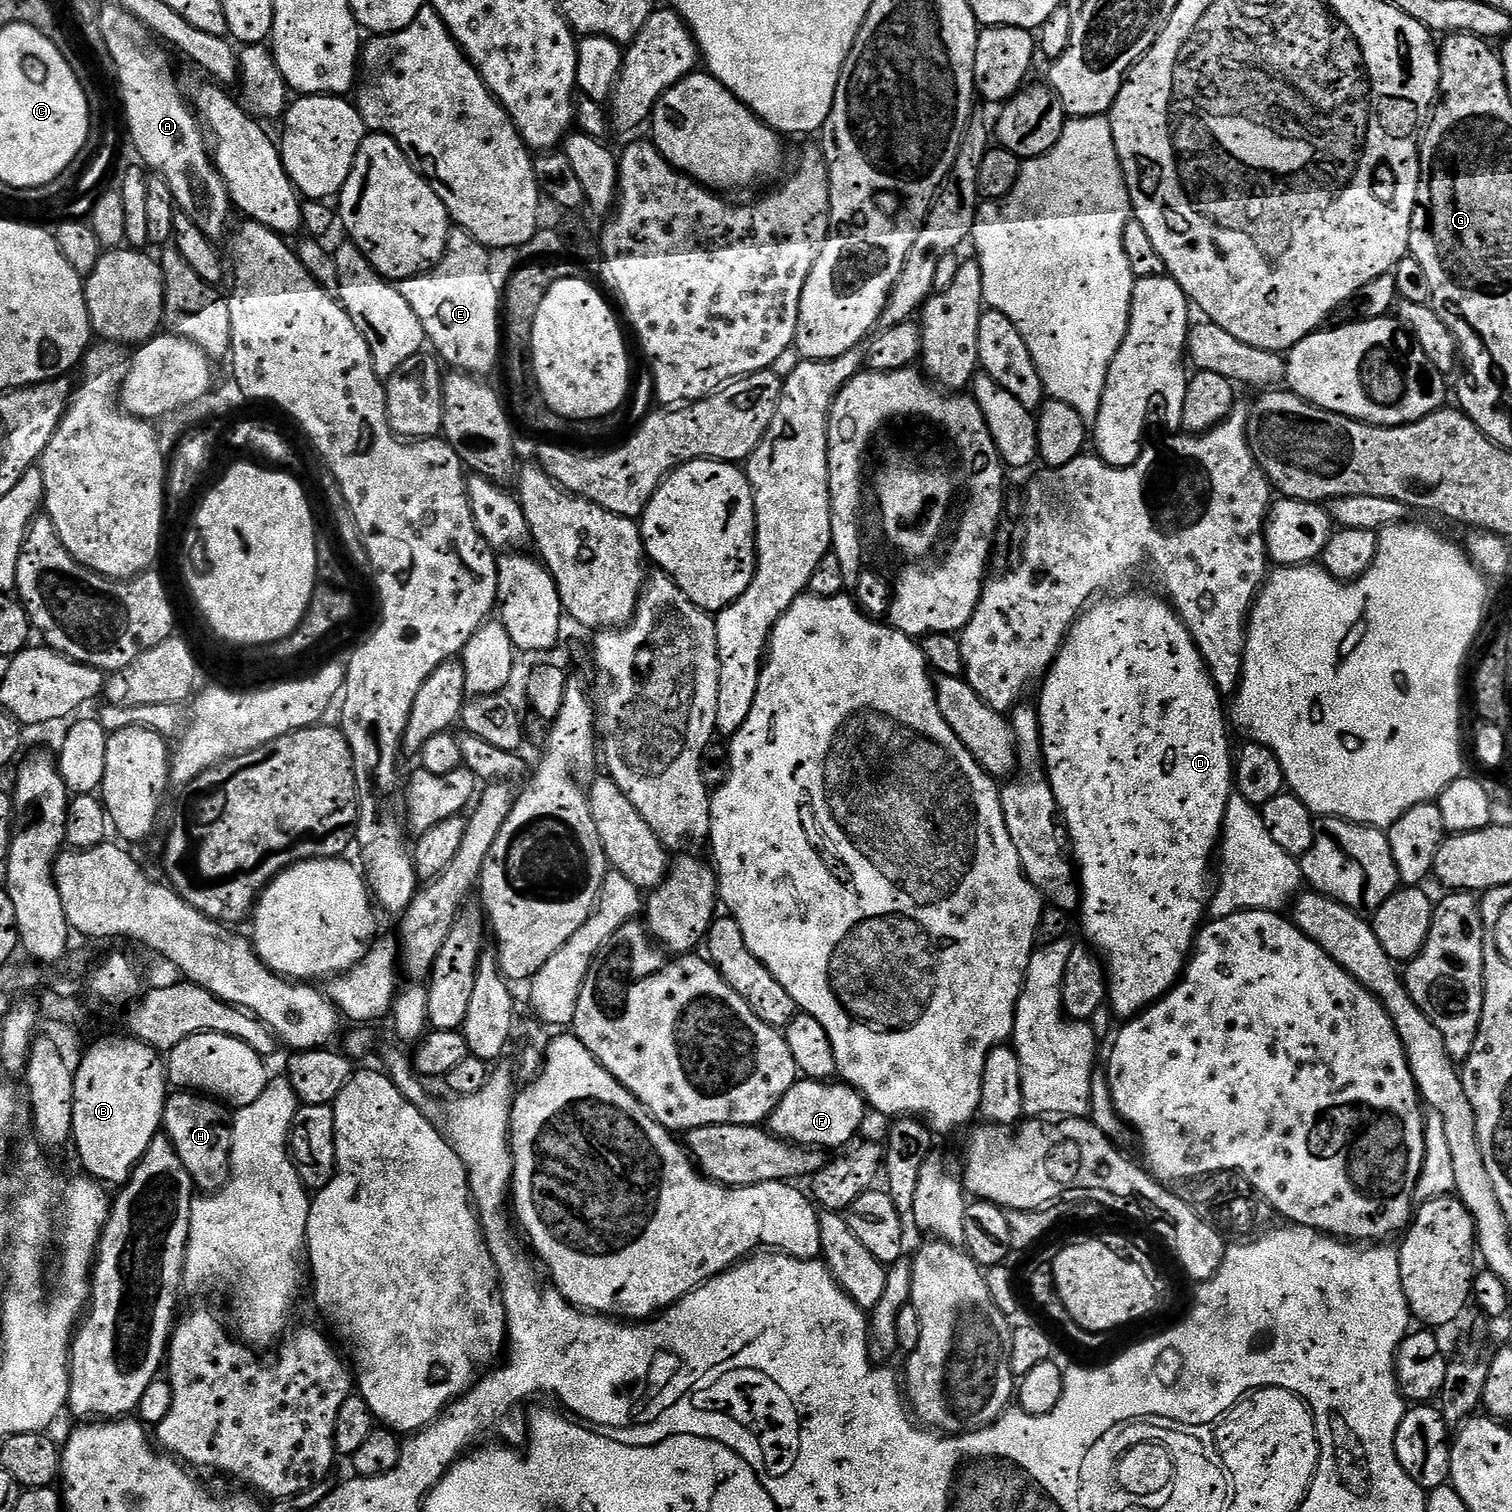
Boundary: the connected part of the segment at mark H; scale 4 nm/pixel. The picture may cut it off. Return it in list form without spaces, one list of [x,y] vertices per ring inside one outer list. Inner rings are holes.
[[[176,1090],[164,1101],[163,1135],[174,1146],[193,1185],[211,1194],[224,1187],[232,1162],[232,1121],[223,1103],[194,1091]]]

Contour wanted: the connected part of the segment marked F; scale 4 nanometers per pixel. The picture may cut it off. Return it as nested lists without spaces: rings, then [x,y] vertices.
[[[800,1078],[790,1090],[786,1090],[782,1102],[778,1102],[766,1124],[772,1135],[790,1144],[813,1150],[843,1149],[857,1139],[856,1131],[864,1124],[864,1112],[864,1097],[849,1084]]]

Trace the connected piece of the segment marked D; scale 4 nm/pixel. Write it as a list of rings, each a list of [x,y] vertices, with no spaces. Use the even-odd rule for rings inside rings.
[[[1132,592],[1129,596],[1096,602],[1101,604],[1093,603],[1068,631],[1068,637],[1064,639],[1064,645],[1060,647],[1060,653],[1056,655],[1039,689],[1040,745],[1044,751],[1048,785],[1054,790],[1056,805],[1060,807],[1070,837],[1070,848],[1074,853],[1074,864],[1078,869],[1084,936],[1089,940],[1085,941],[1099,953],[1106,965],[1107,1003],[1110,1008],[1112,1004],[1113,1010],[1123,1018],[1140,1015],[1167,994],[1179,981],[1190,959],[1197,935],[1206,920],[1204,912],[1206,916],[1214,891],[1213,881],[1208,881],[1208,871],[1211,868],[1213,871],[1220,832],[1224,828],[1226,806],[1228,799],[1234,795],[1234,748],[1228,745],[1227,728],[1230,728],[1230,724],[1226,719],[1226,704],[1220,701],[1223,700],[1222,693],[1216,688],[1204,663],[1204,656],[1180,620],[1180,615],[1163,595],[1155,595]]]

